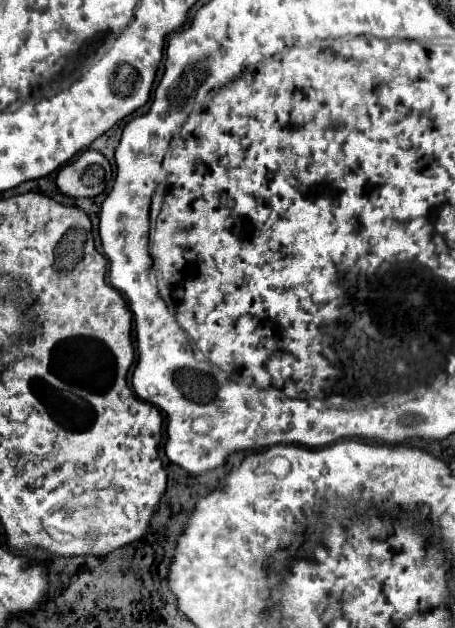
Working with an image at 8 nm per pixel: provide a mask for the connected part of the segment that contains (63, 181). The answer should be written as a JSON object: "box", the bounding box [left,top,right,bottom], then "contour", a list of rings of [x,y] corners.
{"box":[55,150,111,198],"contour":[[[85,150],[75,162],[59,170],[55,182],[67,198],[95,198],[105,192],[107,180],[111,180],[107,158],[95,150]]]}

